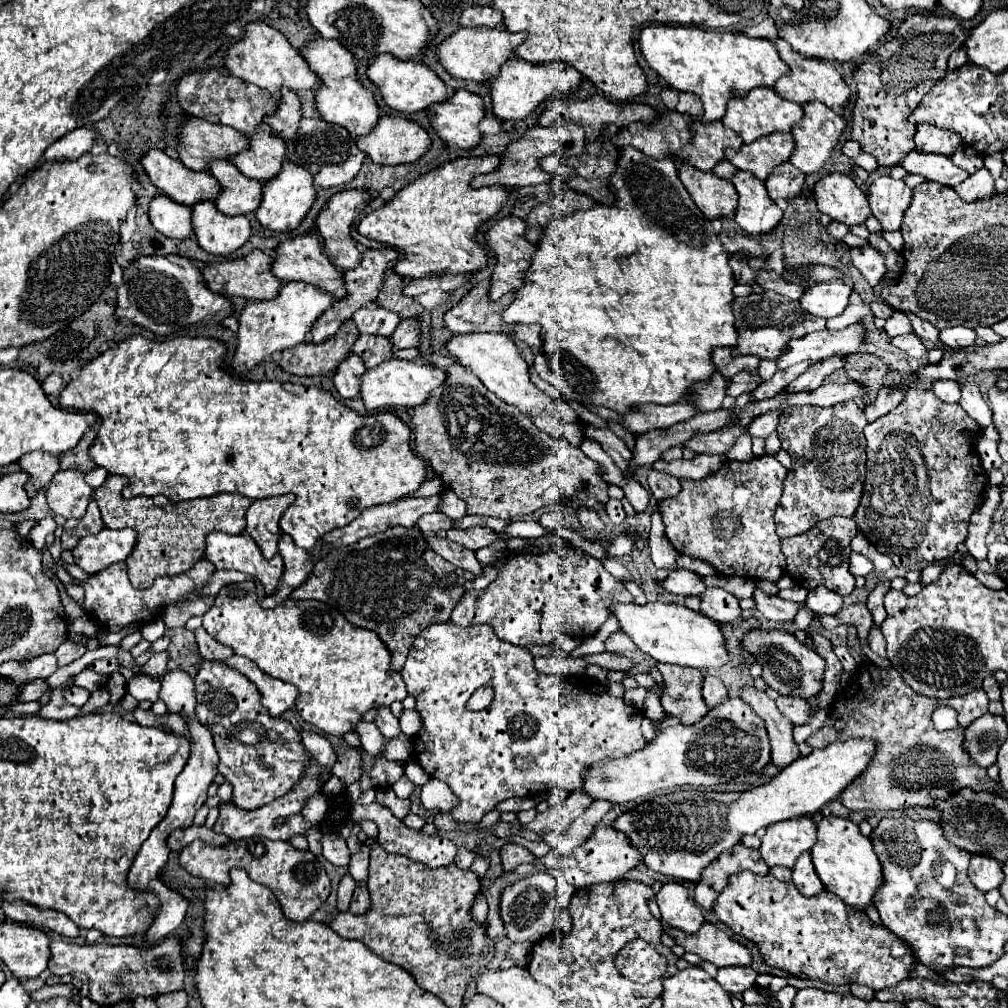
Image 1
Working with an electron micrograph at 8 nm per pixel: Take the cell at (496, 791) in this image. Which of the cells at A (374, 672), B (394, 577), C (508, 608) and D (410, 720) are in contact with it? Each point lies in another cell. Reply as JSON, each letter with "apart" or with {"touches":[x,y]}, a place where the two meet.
{"A":{"touches":[404,683]},"B":{"touches":[416,637]},"C":{"touches":[492,631]},"D":{"touches":[420,721]}}

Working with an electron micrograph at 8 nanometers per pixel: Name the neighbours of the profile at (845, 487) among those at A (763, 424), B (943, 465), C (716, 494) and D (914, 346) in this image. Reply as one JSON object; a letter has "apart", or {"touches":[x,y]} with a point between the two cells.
{"A":{"touches":[778,420]},"B":{"touches":[865,469]},"C":{"touches":[777,507]},"D":"apart"}

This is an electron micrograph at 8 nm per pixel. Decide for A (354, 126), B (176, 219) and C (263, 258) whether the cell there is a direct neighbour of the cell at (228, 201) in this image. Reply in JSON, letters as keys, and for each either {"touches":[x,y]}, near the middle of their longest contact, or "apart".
{"A":"apart","B":"apart","C":"apart"}

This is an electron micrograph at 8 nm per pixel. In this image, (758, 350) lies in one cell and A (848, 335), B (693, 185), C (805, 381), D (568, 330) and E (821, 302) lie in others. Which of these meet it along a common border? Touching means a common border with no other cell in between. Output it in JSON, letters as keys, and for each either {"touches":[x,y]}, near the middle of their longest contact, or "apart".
{"A":{"touches":[798,337]},"B":"apart","C":"apart","D":{"touches":[734,322]},"E":{"touches":[810,313]}}

